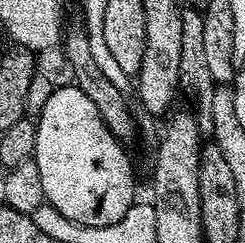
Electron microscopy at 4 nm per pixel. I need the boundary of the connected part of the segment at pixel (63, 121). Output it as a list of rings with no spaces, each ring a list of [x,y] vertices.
[[[76,85],[59,87],[47,97],[37,124],[33,158],[39,165],[45,202],[79,226],[109,226],[122,220],[135,202],[133,163],[126,148],[107,129],[91,97]]]

